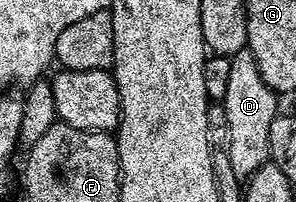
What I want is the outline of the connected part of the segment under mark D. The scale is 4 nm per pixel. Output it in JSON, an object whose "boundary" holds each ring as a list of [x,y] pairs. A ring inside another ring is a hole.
{"boundary":[[[243,49],[230,55],[229,85],[225,87],[225,96],[221,105],[225,108],[227,135],[229,136],[229,164],[233,164],[233,172],[241,180],[247,180],[255,170],[269,162],[269,124],[277,116],[280,99],[275,91],[261,80],[261,72],[257,72],[257,62],[253,60],[251,51]]]}

